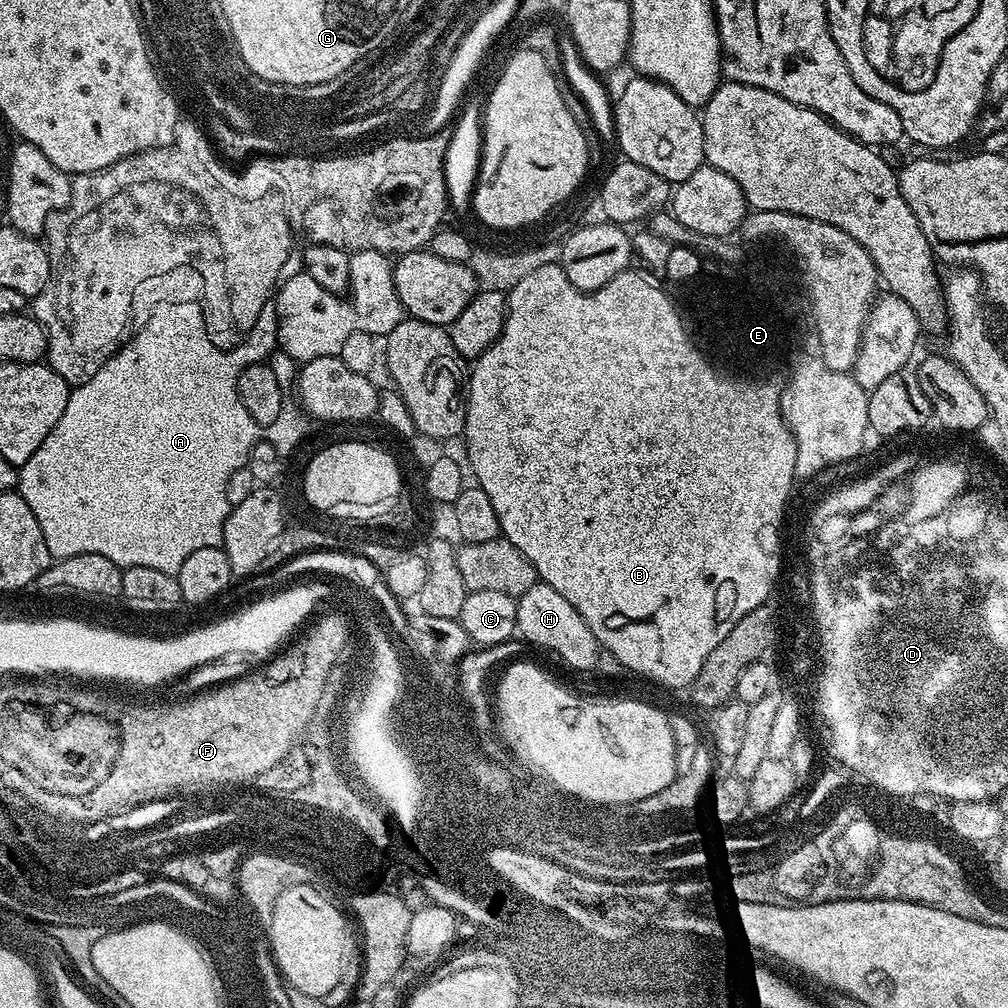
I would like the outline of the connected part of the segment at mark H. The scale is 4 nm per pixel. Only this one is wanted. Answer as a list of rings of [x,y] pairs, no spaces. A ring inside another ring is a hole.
[[[537,582],[516,600],[516,631],[529,645],[537,644],[540,648],[549,648],[556,656],[561,656],[566,663],[578,671],[595,669],[596,657],[601,652],[601,645],[596,642],[596,635],[586,626],[582,614],[558,594],[549,584]]]

